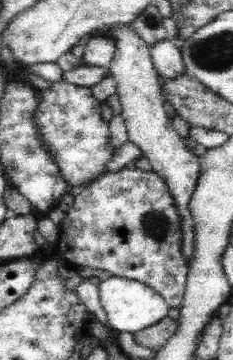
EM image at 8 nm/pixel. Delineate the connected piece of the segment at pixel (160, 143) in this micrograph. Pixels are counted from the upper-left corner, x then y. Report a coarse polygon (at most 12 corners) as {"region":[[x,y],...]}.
{"region":[[127,25],[108,67],[128,138],[164,180],[193,261],[199,156],[164,109],[151,48]]}

